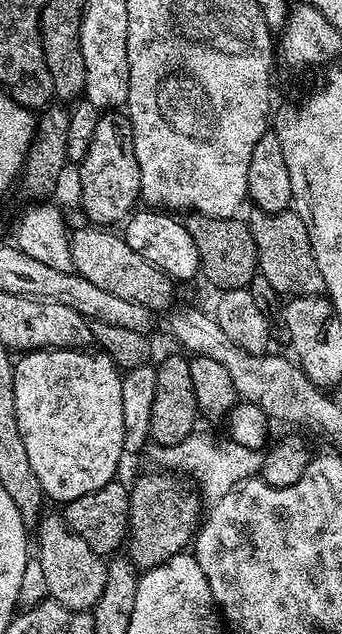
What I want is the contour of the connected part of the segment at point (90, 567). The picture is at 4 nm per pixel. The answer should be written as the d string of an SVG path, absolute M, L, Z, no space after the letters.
M46 512L42 516L35 532L35 561L41 564L41 577L45 580L45 589L52 600L76 613L92 610L99 597L103 595L103 587L107 587L107 561L102 554L91 551L87 543L79 535L69 530L65 518L60 512Z

